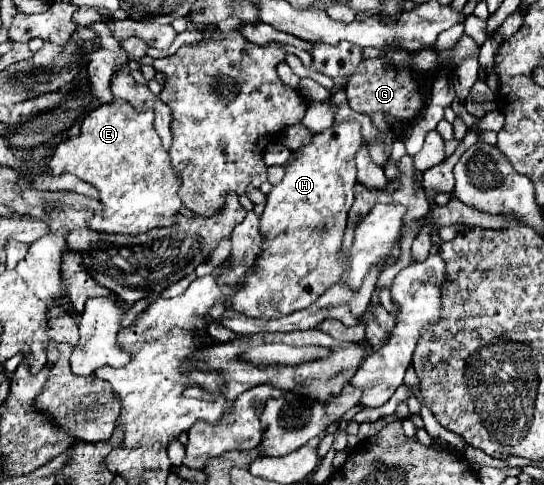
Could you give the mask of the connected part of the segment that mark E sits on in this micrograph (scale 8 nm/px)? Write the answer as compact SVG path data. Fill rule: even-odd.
M112 100L110 104L102 104L96 110L88 112L80 134L76 138L64 140L52 160L48 162L48 172L52 174L76 174L84 182L90 182L100 190L100 202L104 204L104 214L94 216L90 220L90 228L98 232L118 232L118 234L140 234L148 232L152 228L162 228L162 226L172 226L176 224L176 216L180 214L182 200L178 196L178 190L182 186L182 170L188 166L188 162L180 164L170 164L168 152L160 144L160 136L154 130L152 122L152 112L144 110L138 112L132 108L126 100Z

